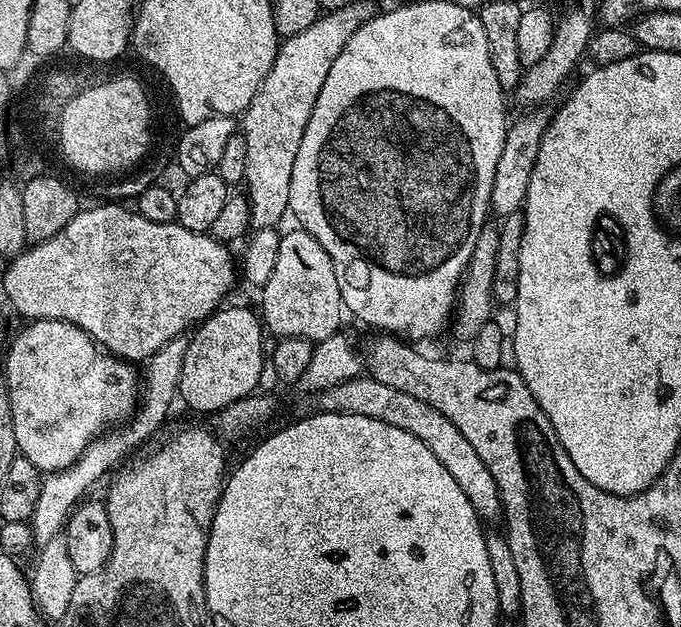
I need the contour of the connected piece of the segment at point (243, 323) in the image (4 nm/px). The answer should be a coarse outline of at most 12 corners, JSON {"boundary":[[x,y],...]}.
{"boundary":[[221,306],[195,325],[179,399],[196,412],[253,395],[266,329]]}

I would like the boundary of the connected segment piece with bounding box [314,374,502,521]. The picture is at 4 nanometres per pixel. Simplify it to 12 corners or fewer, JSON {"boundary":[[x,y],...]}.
{"boundary":[[373,376],[315,393],[322,412],[406,430],[477,516],[502,512],[495,472],[446,414]]}

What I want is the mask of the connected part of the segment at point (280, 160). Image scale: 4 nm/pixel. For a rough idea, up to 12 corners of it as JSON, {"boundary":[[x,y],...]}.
{"boundary":[[349,2],[276,49],[242,114],[253,229],[289,211],[294,158],[334,58]]}

